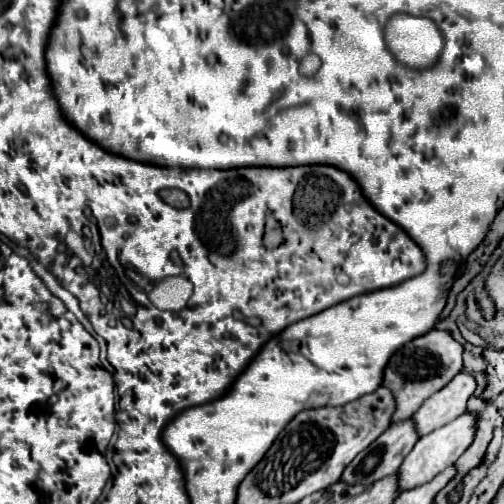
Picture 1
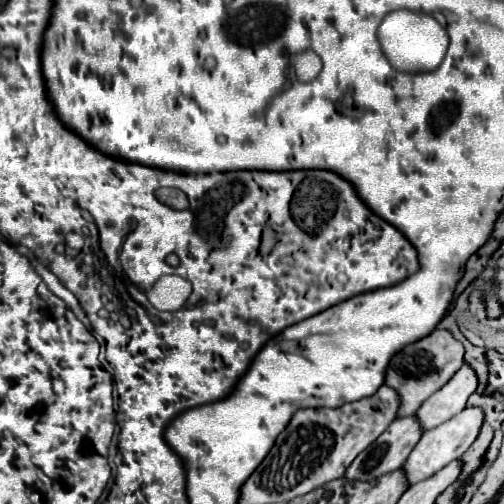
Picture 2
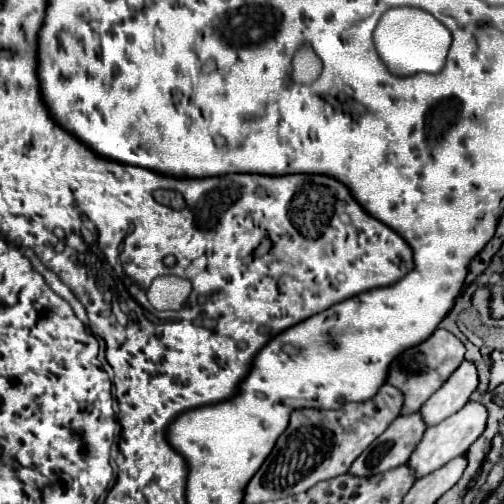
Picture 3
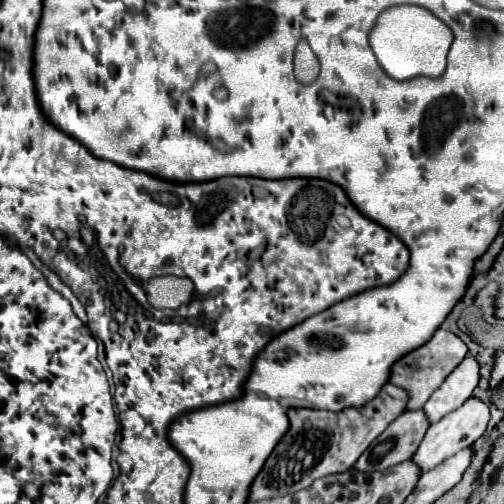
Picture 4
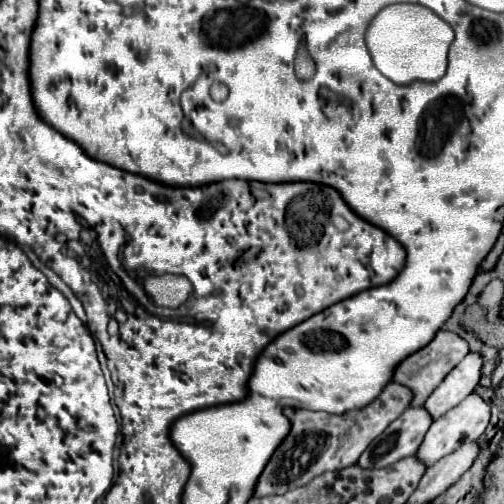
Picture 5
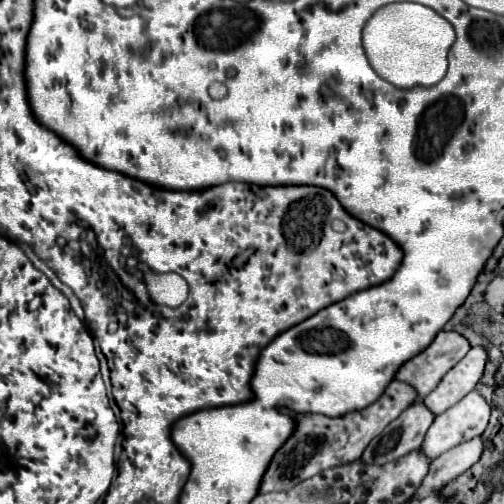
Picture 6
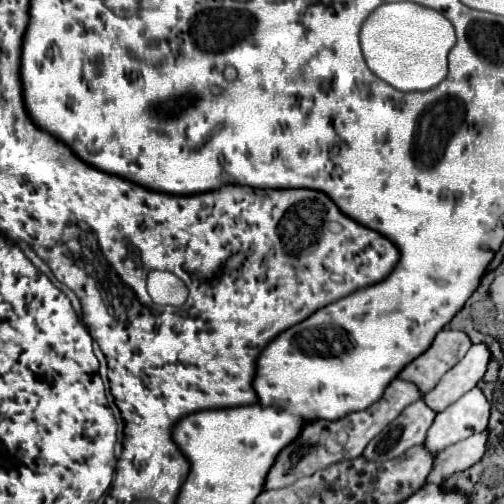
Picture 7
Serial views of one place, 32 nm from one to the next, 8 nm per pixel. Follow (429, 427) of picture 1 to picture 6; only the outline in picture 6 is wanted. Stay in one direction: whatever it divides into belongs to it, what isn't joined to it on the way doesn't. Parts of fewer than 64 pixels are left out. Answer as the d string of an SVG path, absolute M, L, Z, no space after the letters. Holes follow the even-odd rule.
M482 346L470 348L470 352L440 380L438 388L424 398L424 404L432 408L434 414L440 414L450 406L454 406L470 390L476 388L476 384L484 376L486 360L488 360L488 354Z

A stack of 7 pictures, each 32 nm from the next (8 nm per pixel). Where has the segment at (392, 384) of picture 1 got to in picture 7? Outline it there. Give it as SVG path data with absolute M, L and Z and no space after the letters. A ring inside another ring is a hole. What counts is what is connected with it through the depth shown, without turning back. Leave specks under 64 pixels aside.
M442 330L434 338L432 346L410 362L398 376L414 382L426 394L468 352L470 346L472 342L468 334L458 330Z

